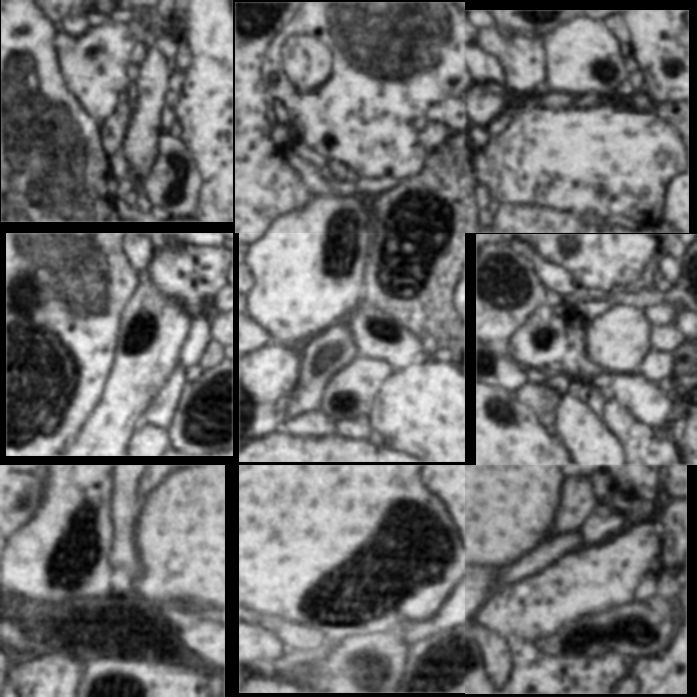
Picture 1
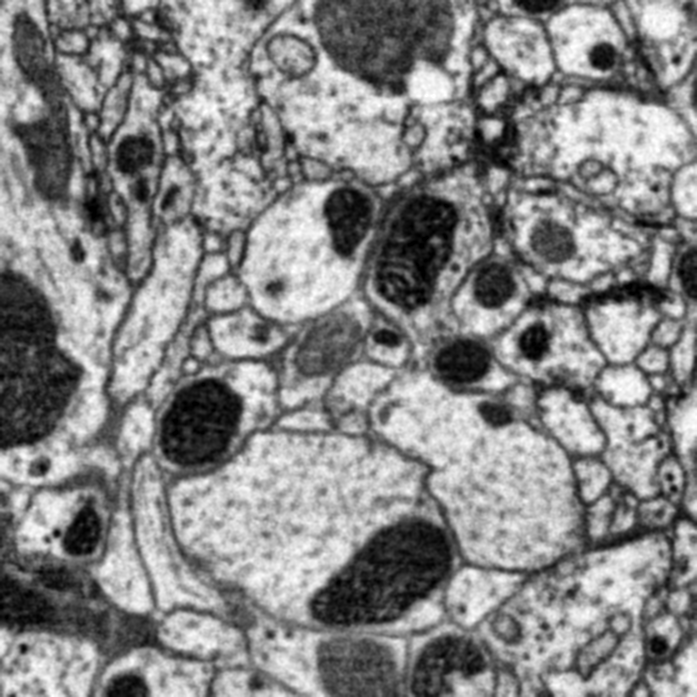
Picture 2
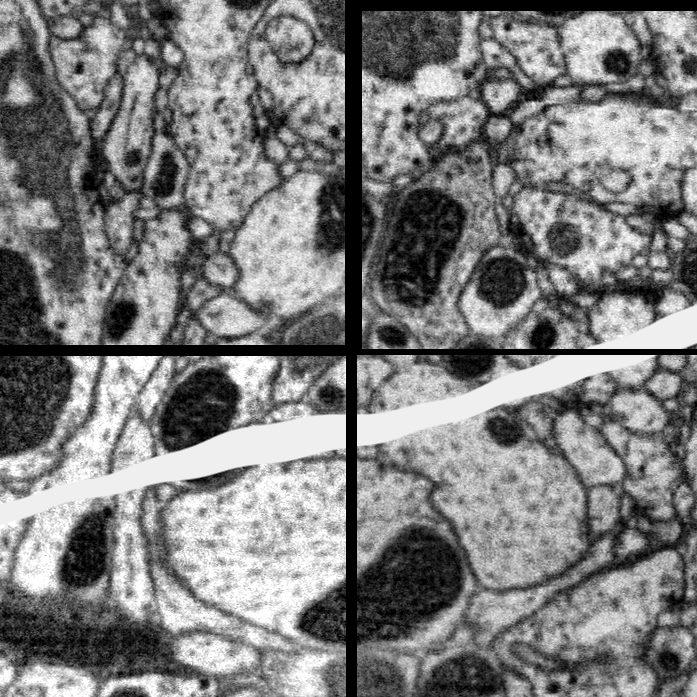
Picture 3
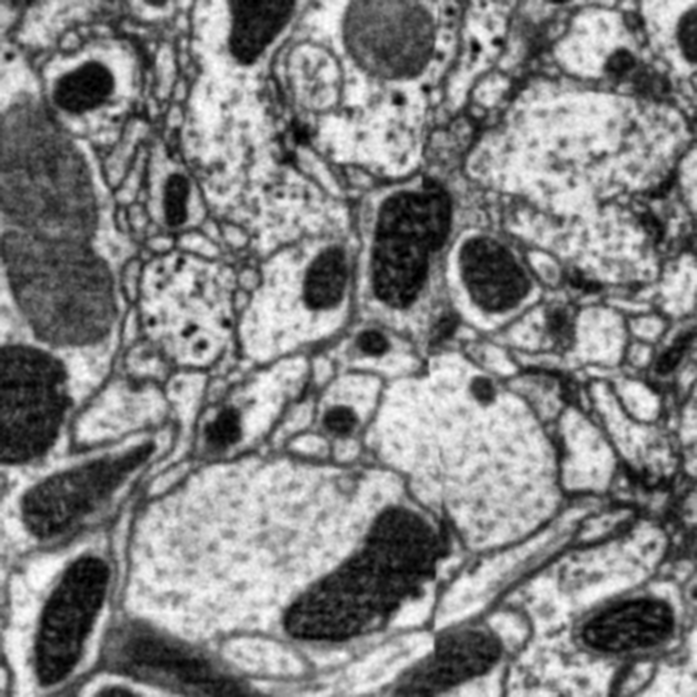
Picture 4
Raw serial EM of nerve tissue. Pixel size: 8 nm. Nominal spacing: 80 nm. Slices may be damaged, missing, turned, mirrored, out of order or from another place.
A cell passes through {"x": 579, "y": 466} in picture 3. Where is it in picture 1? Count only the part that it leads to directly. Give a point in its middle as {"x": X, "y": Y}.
{"x": 598, "y": 453}

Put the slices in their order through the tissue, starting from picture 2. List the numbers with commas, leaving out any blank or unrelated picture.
2, 3, 1, 4

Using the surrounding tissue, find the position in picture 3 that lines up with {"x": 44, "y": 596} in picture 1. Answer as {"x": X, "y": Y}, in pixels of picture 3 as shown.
{"x": 53, "y": 618}

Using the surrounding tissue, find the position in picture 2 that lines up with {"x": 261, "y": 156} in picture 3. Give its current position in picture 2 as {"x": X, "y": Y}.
{"x": 269, "y": 172}

